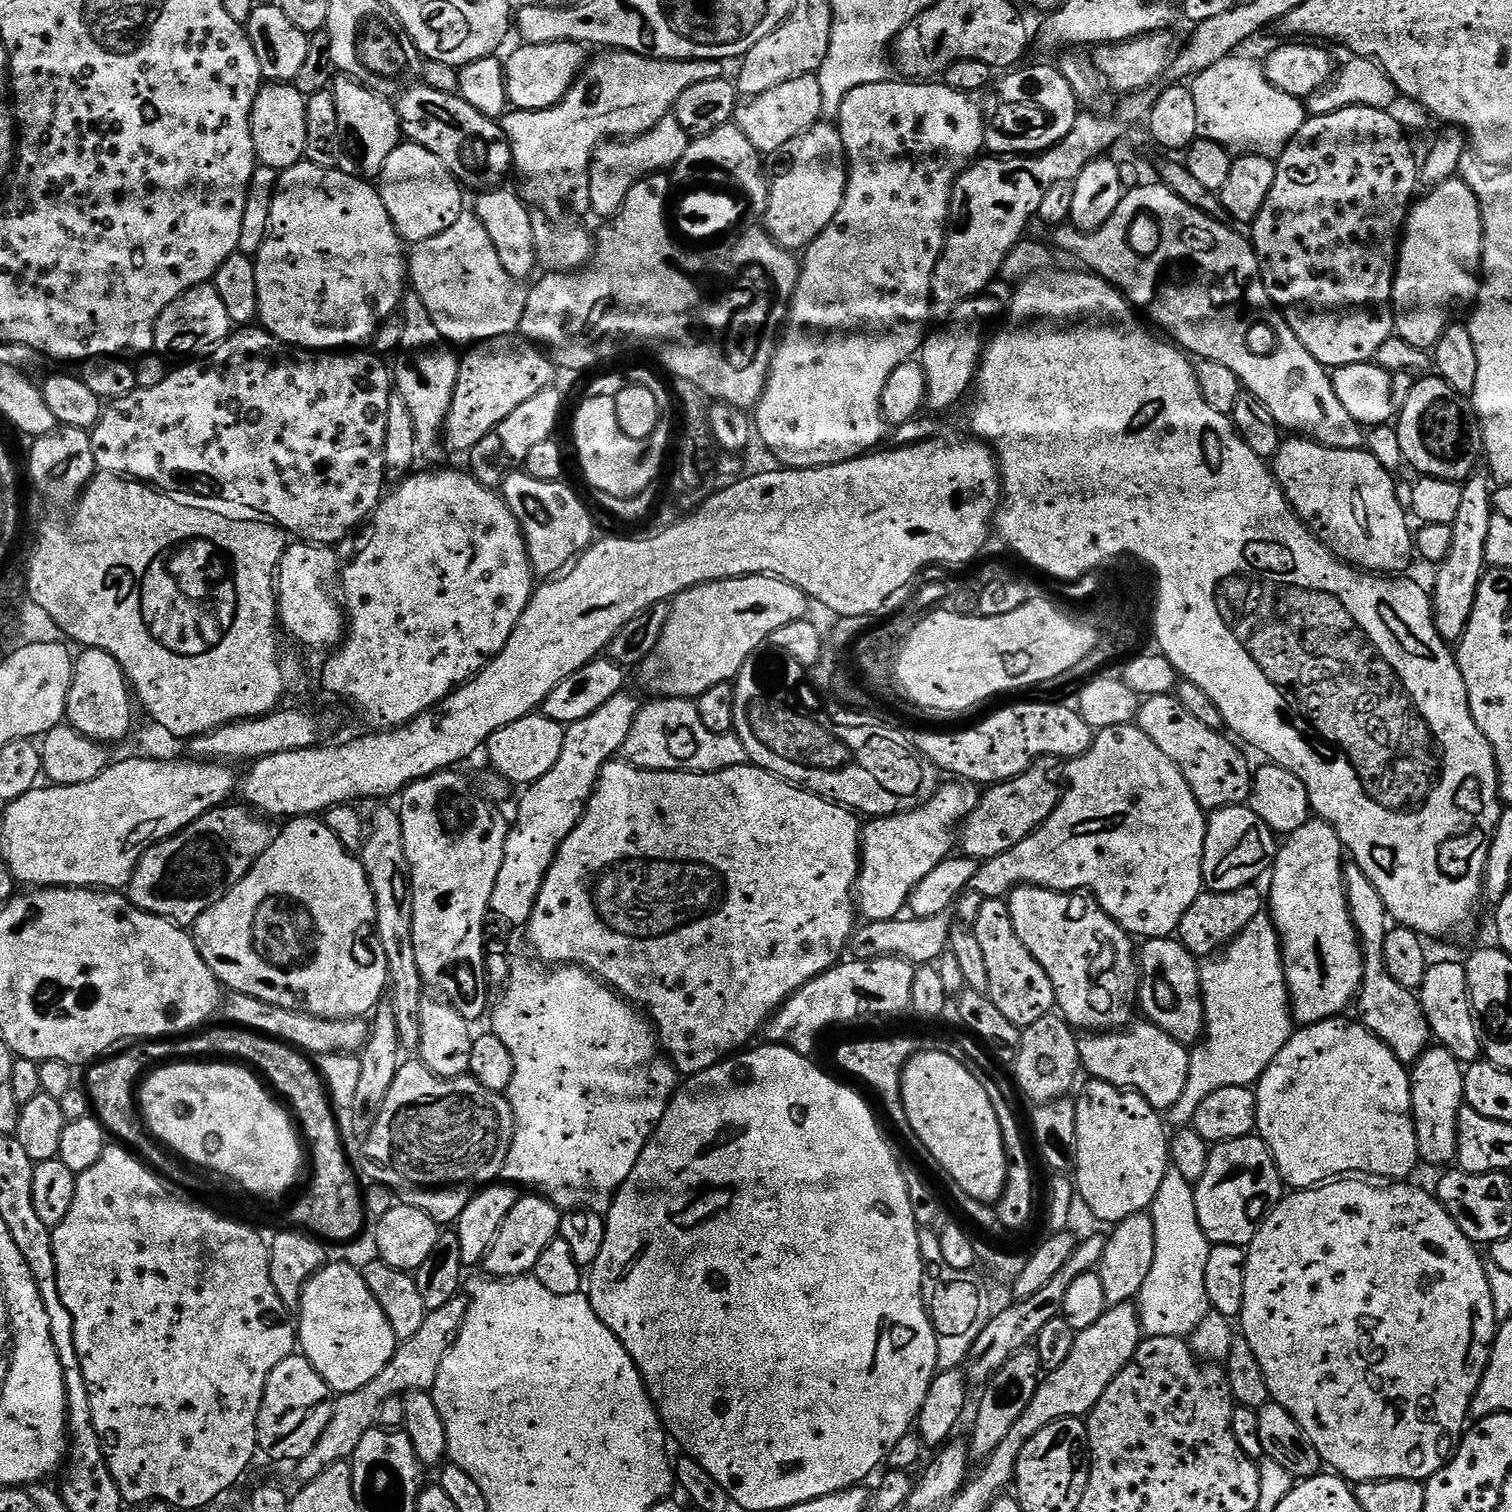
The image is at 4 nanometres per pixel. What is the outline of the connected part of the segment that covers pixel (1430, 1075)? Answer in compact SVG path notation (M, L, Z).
M1439 1046L1429 1047L1411 1065L1412 1121L1416 1127L1420 1160L1428 1164L1451 1165L1458 1150L1458 1118L1464 1102L1465 1069L1450 1050Z

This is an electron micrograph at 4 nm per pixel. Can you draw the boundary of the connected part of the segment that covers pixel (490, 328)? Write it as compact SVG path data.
M475 214L460 216L458 222L454 222L454 226L450 226L450 230L442 230L442 234L434 234L434 238L426 238L426 242L415 245L407 257L406 272L410 277L411 291L416 292L418 298L422 298L422 306L426 306L426 310L430 314L434 326L438 326L438 334L442 334L442 338L449 345L468 344L464 346L475 346L483 344L486 340L498 338L499 336L511 336L519 329L520 323L522 322L522 314L526 310L528 288L521 281L510 278L510 274L506 274L506 269L503 268L501 260L498 259L498 253L494 251L494 242L490 242L490 234L486 234L486 226L482 226L482 222Z

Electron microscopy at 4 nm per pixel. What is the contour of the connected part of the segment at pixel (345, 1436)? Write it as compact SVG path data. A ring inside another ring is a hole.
M459 1295L450 1298L446 1306L438 1306L438 1310L430 1312L424 1319L421 1328L414 1334L414 1338L403 1341L397 1347L394 1358L390 1358L386 1370L382 1370L382 1374L378 1374L374 1382L366 1382L362 1390L343 1393L333 1403L332 1417L326 1430L322 1430L322 1438L318 1438L314 1450L310 1450L310 1454L306 1454L306 1458L299 1461L301 1481L313 1480L331 1464L338 1464L351 1458L358 1442L362 1442L362 1434L377 1427L378 1410L382 1402L386 1402L386 1398L403 1396L405 1392L410 1391L431 1393L434 1382L438 1378L438 1370L442 1367L442 1358L446 1358L446 1354L454 1346L462 1330L462 1322L466 1318L468 1305L467 1299Z

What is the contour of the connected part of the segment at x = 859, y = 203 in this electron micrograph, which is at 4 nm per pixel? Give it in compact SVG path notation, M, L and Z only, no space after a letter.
M889 78L882 82L874 82L870 86L858 86L850 90L850 94L846 94L846 98L840 103L838 127L842 134L848 166L848 189L838 214L834 214L834 222L826 230L822 230L820 237L809 244L803 253L798 286L788 306L786 331L779 337L764 393L754 409L755 435L772 451L777 465L786 468L821 468L841 464L847 460L857 460L860 456L869 455L873 450L879 449L883 445L880 443L889 435L889 425L880 409L882 390L886 390L886 378L890 371L888 360L896 362L901 359L900 328L924 328L928 320L930 321L932 275L940 255L944 253L948 211L952 205L952 188L956 185L956 179L985 151L986 112L972 100L975 99L969 93L955 92L943 82L905 82L900 78Z

